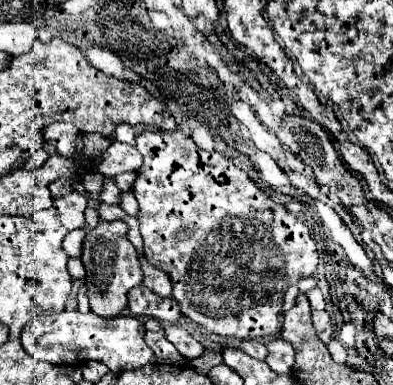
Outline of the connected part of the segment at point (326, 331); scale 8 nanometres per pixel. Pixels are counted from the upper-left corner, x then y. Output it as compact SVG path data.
M313 312L313 326L319 334L319 338L327 344L333 336L333 324L331 324L331 318L327 312Z

